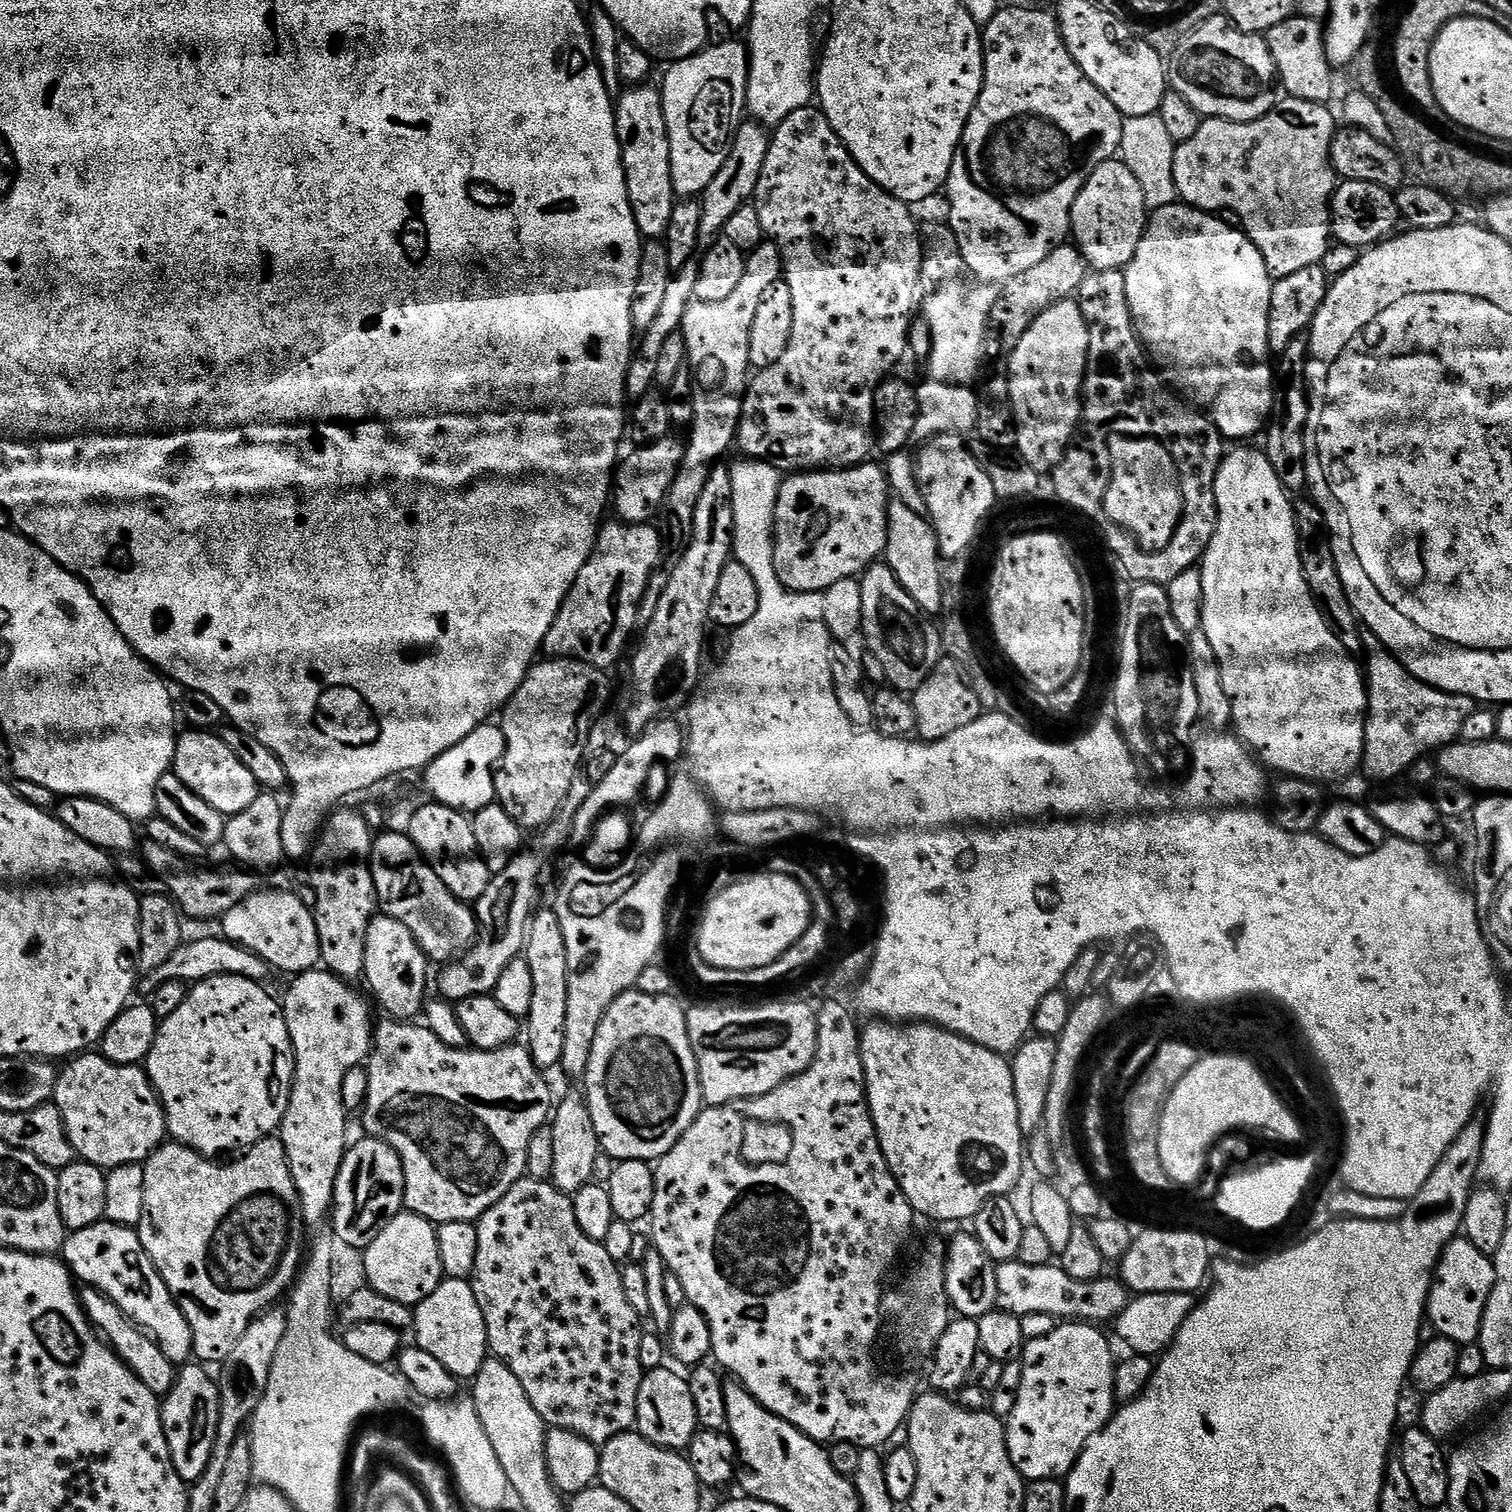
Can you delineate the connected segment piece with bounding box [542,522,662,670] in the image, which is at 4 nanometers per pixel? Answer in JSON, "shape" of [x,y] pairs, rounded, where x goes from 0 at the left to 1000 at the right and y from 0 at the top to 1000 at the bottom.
{"shape":[[[407,345],[400,346],[394,354],[394,360],[382,382],[378,386],[376,394],[373,397],[370,405],[366,409],[364,417],[358,427],[358,431],[362,435],[375,435],[384,437],[386,439],[392,439],[397,443],[402,441],[413,431],[413,425],[418,418],[418,415],[422,413],[423,399],[426,395],[427,388],[430,385],[430,380],[437,371],[437,360],[438,355],[431,346],[417,347]]]}

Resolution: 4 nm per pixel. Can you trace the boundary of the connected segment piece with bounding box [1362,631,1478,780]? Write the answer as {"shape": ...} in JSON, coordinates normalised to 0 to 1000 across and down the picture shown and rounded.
{"shape":[[[903,417],[901,423],[901,442],[903,445],[905,456],[901,508],[910,516],[921,516],[923,513],[928,514],[936,503],[961,491],[965,487],[970,475],[976,471],[978,466],[971,460],[963,460],[937,450],[929,441],[926,435],[915,429],[909,419]]]}

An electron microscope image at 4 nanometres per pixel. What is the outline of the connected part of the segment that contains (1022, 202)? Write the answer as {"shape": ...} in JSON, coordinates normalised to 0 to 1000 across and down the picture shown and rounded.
{"shape":[[[664,4],[649,19],[649,60],[638,84],[626,122],[626,147],[634,157],[638,178],[643,179],[649,188],[663,189],[668,184],[673,184],[673,181],[687,176],[694,165],[707,158],[712,129],[727,108],[740,101],[742,94],[744,77],[716,49],[713,41],[705,33],[699,11],[693,8]]]}

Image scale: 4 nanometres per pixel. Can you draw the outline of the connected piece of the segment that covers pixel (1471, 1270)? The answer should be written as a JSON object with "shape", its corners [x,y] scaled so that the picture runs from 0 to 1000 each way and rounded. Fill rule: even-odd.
{"shape":[[[964,819],[959,821],[955,825],[955,829],[952,830],[952,835],[950,837],[947,847],[947,855],[944,856],[944,866],[943,873],[945,876],[950,878],[949,880],[958,886],[966,890],[975,889],[978,887],[979,878],[980,877],[980,869],[983,866],[983,861],[985,858],[985,853],[988,853],[988,845],[989,837],[987,831],[980,829],[975,821]]]}

